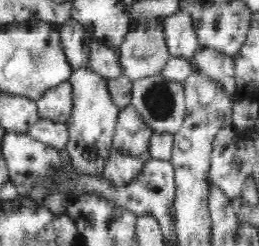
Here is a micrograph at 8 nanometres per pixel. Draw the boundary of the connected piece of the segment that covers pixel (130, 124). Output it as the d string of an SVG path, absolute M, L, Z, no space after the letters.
M130 104L120 109L113 136L113 147L120 154L137 156L147 161L150 159L148 154L150 143L148 142L152 134L152 128L144 122L140 113Z

